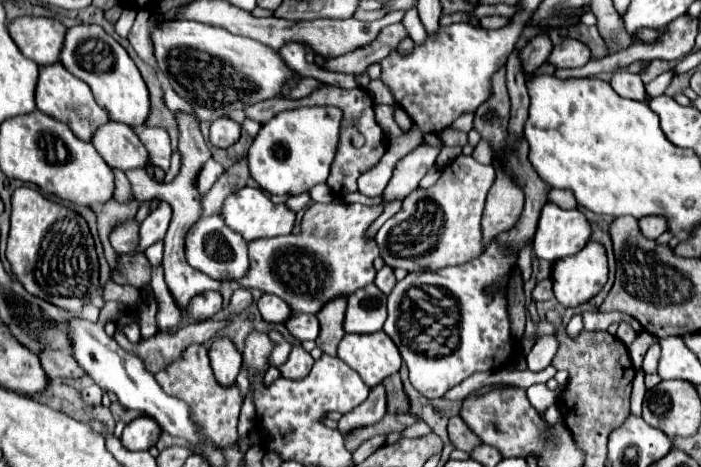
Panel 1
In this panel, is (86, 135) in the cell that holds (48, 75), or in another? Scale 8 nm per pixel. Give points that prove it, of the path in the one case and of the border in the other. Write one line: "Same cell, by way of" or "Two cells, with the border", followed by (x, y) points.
Same cell, by way of (58, 82)

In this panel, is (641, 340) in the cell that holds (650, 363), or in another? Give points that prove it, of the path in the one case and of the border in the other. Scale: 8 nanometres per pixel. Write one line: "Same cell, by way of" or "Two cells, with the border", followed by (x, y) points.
Two cells, with the border (641, 369), (644, 357), (646, 356), (648, 349), (651, 347), (651, 344), (653, 344), (654, 341)

